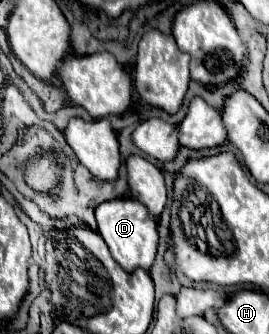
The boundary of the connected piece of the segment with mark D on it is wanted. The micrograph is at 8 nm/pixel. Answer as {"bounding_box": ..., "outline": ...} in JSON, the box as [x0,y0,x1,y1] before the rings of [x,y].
{"bounding_box":[96,198,158,272],"outline":[[[118,198],[102,202],[96,208],[96,220],[98,220],[98,232],[106,240],[112,258],[126,270],[132,272],[134,268],[150,270],[156,248],[158,248],[158,230],[156,230],[156,218],[146,212],[146,208],[134,200],[134,198]]]}

